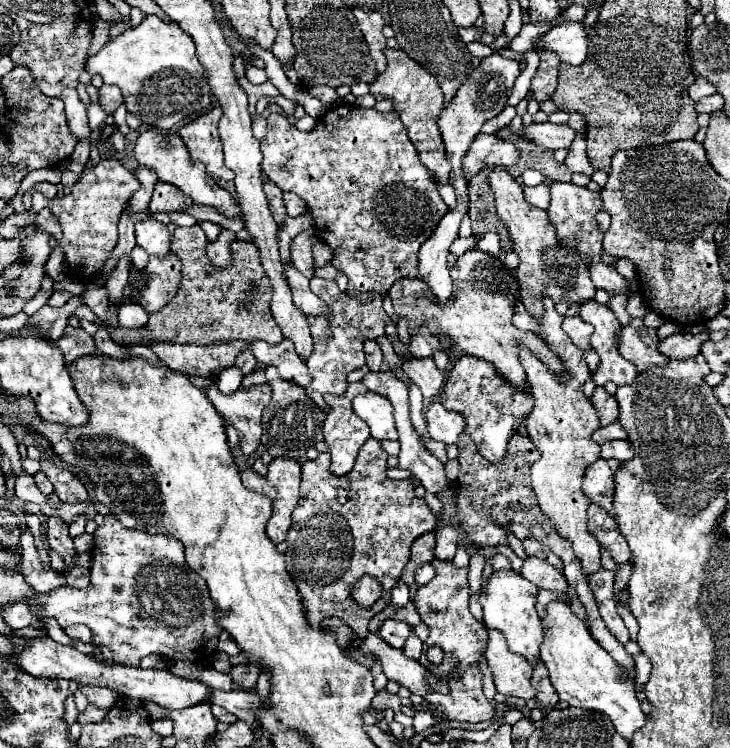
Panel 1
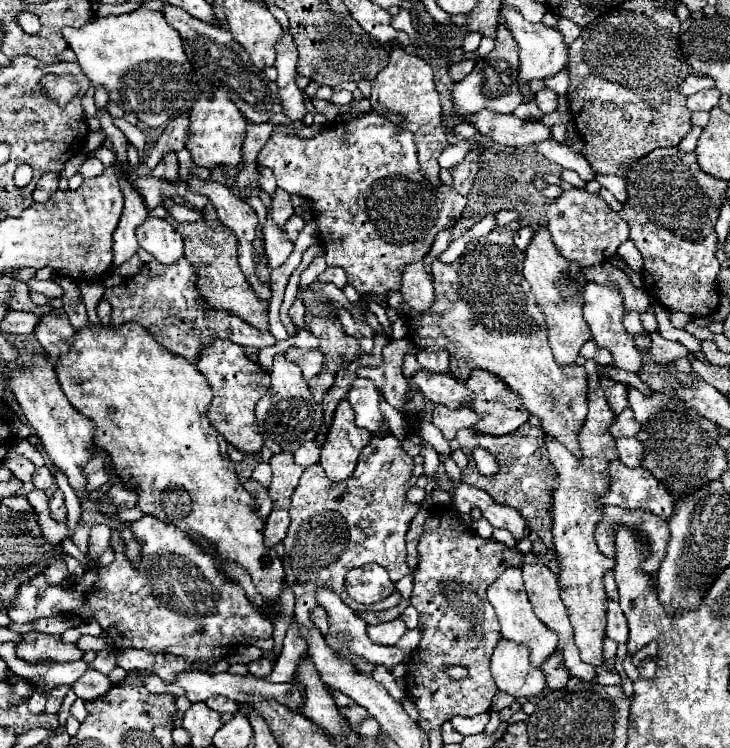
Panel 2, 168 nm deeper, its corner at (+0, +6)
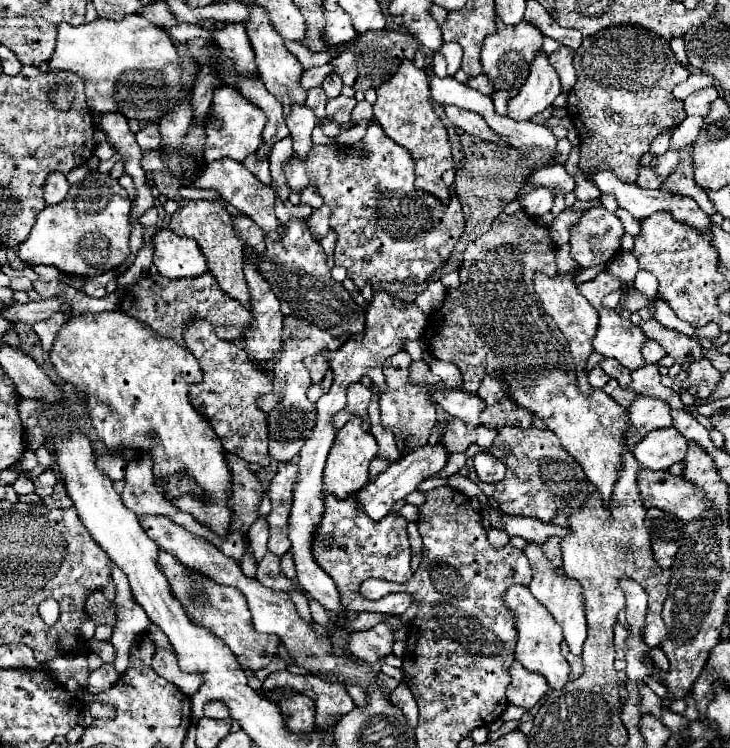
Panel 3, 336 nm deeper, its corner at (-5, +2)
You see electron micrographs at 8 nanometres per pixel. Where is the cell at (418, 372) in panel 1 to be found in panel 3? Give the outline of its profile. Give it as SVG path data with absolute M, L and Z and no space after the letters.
M439 390L433 392L433 402L443 408L447 414L463 420L469 428L477 428L479 414L485 410L485 402L477 394L465 390Z

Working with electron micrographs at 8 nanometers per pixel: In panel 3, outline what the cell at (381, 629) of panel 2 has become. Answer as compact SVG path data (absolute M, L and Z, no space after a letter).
M379 622L369 630L353 632L347 638L347 650L361 662L379 662L393 652L393 630L385 622Z

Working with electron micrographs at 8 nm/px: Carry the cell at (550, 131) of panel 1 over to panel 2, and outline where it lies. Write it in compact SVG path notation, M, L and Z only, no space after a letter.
M478 112L468 118L484 136L494 138L504 146L526 146L538 144L544 140L552 140L552 132L542 122L526 122L516 118L514 114L498 114L498 112Z

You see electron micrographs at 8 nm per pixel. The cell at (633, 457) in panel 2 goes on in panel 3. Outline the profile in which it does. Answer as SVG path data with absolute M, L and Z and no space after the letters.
M673 426L649 432L635 448L637 462L651 470L667 470L675 462L683 462L687 454L687 438Z

